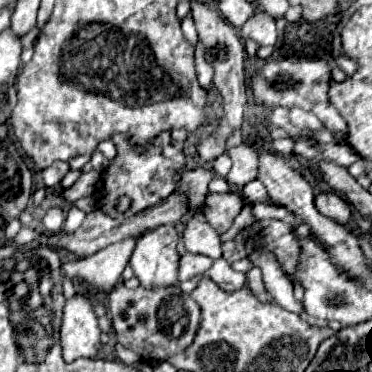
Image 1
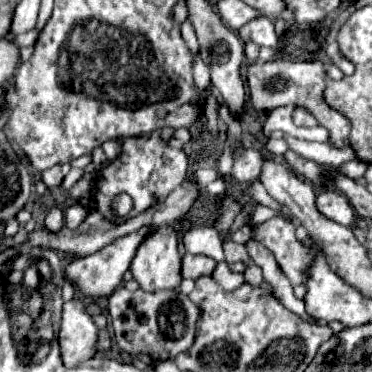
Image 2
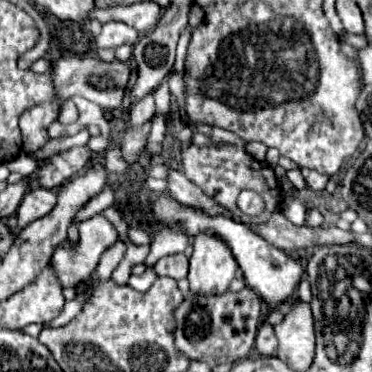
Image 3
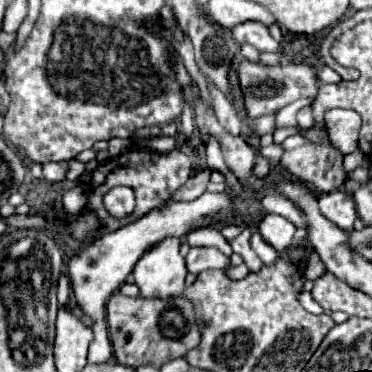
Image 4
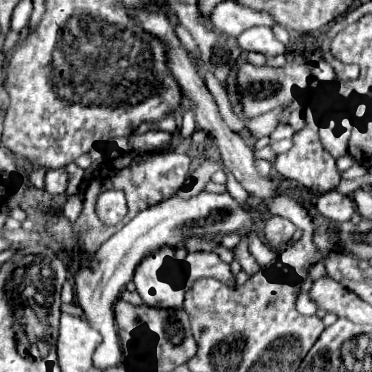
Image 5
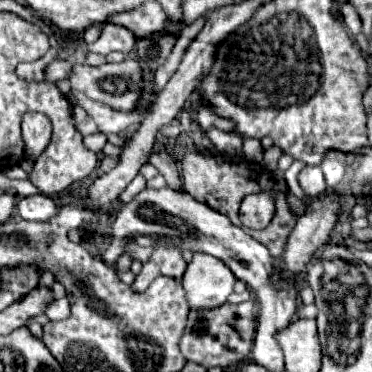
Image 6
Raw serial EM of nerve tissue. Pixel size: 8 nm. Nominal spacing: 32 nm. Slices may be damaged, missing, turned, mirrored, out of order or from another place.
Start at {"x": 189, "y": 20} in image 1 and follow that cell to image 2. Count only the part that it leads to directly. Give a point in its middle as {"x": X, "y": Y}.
{"x": 188, "y": 33}

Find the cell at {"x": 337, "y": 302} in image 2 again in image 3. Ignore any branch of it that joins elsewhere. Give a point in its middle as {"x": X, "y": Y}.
{"x": 42, "y": 300}

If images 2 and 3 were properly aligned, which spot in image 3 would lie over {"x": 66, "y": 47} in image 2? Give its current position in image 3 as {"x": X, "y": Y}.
{"x": 307, "y": 48}

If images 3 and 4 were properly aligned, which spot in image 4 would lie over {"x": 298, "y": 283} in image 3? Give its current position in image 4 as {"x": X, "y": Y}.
{"x": 69, "y": 279}

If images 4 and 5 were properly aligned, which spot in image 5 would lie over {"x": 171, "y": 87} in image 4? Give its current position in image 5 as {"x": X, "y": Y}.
{"x": 175, "y": 87}

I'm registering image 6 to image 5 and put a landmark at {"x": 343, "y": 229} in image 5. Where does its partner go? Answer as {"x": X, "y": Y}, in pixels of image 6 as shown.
{"x": 27, "y": 231}

